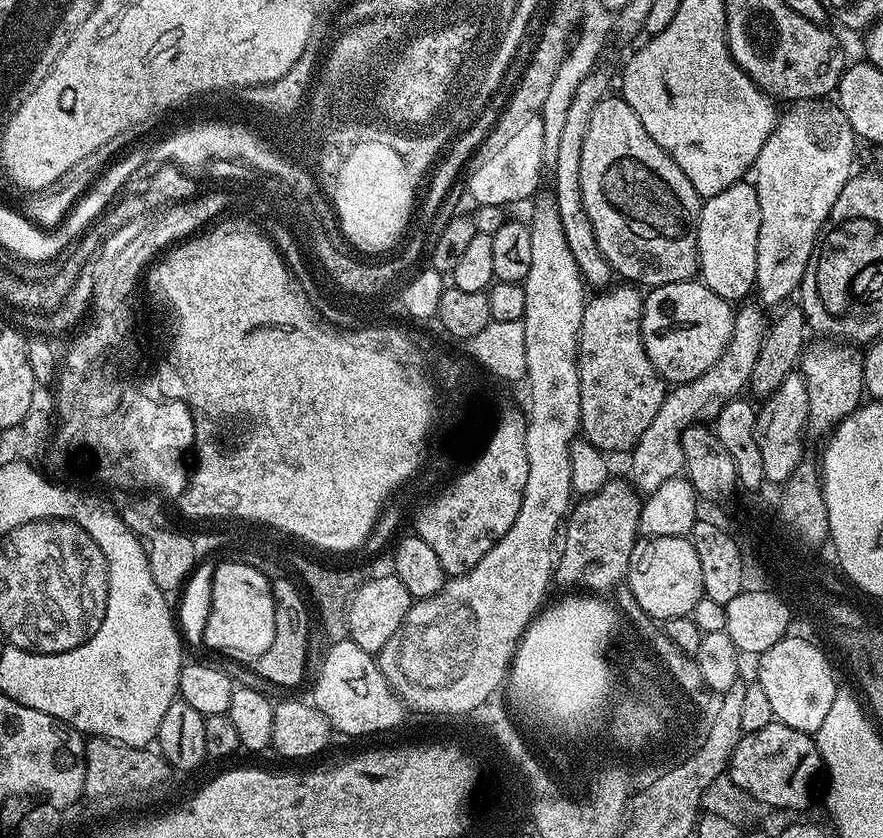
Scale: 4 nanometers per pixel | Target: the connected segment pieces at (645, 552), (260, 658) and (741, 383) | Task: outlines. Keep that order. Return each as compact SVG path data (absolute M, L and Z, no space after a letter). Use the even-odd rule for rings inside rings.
M687 536L637 539L630 554L627 584L637 606L645 612L645 617L667 622L691 614L694 606L698 606L698 602L704 597L702 566L691 539Z
M288 578L271 581L272 597L274 598L274 639L270 642L270 646L266 646L266 650L262 650L262 654L251 657L250 660L253 670L266 683L277 684L280 688L296 688L303 682L304 671L308 668L308 639L312 636L312 620L308 617L309 601L306 599L305 593L295 584L296 589L291 582L293 581Z
M745 303L745 308L737 307L734 312L734 330L722 358L706 370L698 378L685 384L677 384L665 395L662 406L658 406L658 414L654 414L654 422L646 426L646 434L638 438L635 448L631 449L632 465L627 475L637 493L647 494L658 490L662 482L670 482L670 478L684 472L684 455L680 433L685 428L701 422L715 421L716 415L726 406L726 402L737 399L749 387L751 371L758 359L760 344L764 340L766 321L763 307ZM742 391L743 392L740 392Z

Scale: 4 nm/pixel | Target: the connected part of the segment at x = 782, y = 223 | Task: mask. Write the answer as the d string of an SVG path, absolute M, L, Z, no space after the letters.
M805 100L791 105L788 117L777 119L776 129L766 138L766 146L758 150L754 165L754 183L758 194L760 225L758 226L758 270L756 271L755 295L765 300L763 303L783 305L788 295L795 293L806 274L810 254L816 245L818 234L828 220L842 186L854 175L852 162L856 156L858 138L852 132L850 122L839 107L832 102Z

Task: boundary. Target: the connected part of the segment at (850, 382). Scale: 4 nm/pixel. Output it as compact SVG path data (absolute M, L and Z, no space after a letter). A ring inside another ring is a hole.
M816 342L803 353L799 371L806 382L808 395L808 426L814 433L831 433L832 429L860 407L864 391L862 356L855 347L844 342Z

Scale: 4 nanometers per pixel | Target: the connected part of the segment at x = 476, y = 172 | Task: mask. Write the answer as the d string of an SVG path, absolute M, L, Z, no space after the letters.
M541 117L524 124L524 127L512 135L512 140L498 146L486 162L473 167L472 177L468 180L468 192L472 195L473 205L494 206L504 208L508 204L516 204L519 200L531 201L540 188L540 175L545 175L546 161L544 158L545 133Z

